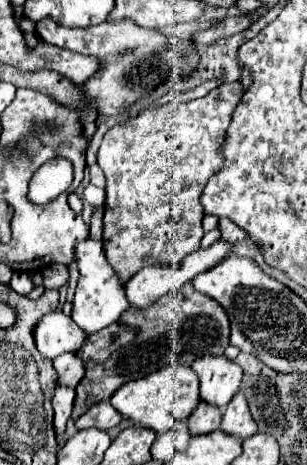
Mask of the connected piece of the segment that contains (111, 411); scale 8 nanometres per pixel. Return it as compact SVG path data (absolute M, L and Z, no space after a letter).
M105 400L99 404L93 404L81 418L77 418L77 428L99 428L99 430L109 430L117 426L123 420L123 416Z

